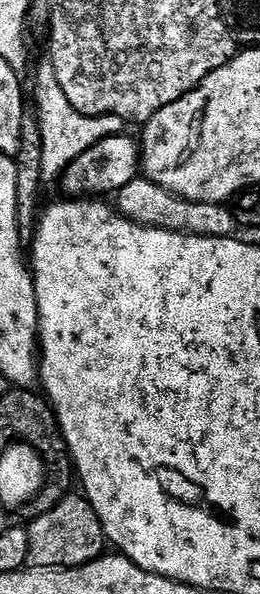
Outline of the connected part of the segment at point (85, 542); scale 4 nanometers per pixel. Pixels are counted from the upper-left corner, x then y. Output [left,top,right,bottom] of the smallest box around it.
[26,493,105,570]

